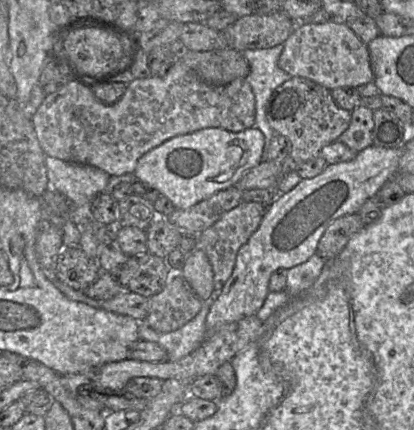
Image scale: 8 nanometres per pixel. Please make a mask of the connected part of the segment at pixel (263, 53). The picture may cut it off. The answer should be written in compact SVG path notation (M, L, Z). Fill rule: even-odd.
M284 43L271 48L240 51L250 66L246 80L250 84L255 97L253 127L258 128L265 137L261 161L270 161L268 159L268 149L275 134L266 119L266 104L275 88L292 77L278 65L283 48Z

